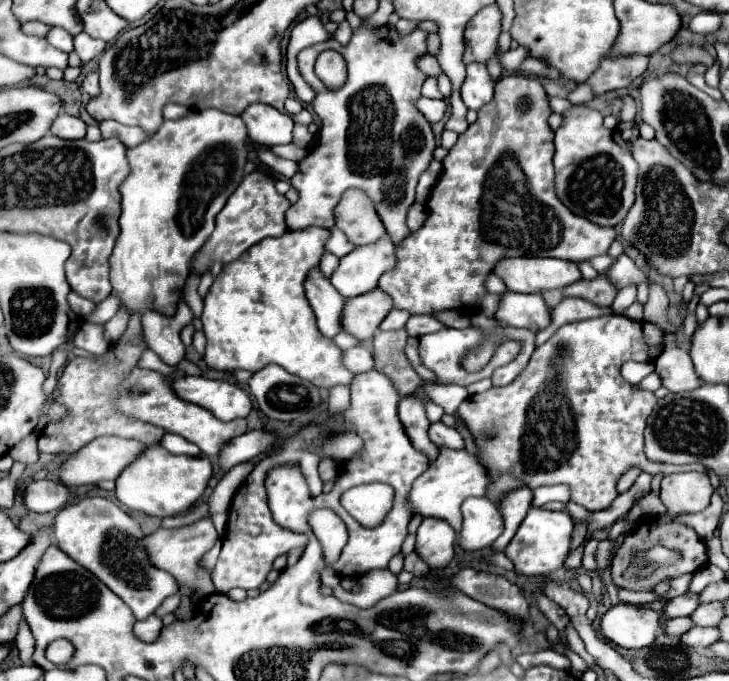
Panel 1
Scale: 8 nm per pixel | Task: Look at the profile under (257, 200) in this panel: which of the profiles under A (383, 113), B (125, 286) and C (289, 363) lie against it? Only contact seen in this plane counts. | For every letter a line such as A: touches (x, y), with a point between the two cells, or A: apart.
A: touches (285, 217)
B: touches (214, 221)
C: touches (255, 244)

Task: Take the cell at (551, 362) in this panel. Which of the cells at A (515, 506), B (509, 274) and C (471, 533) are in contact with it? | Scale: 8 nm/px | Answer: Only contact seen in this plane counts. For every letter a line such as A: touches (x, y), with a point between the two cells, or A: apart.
A: touches (508, 491)
B: apart
C: touches (490, 500)

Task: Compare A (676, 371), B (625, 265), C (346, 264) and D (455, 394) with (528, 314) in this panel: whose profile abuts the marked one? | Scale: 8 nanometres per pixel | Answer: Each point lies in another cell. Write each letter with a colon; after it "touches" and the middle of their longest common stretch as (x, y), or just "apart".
A: apart
B: apart
C: apart
D: apart

